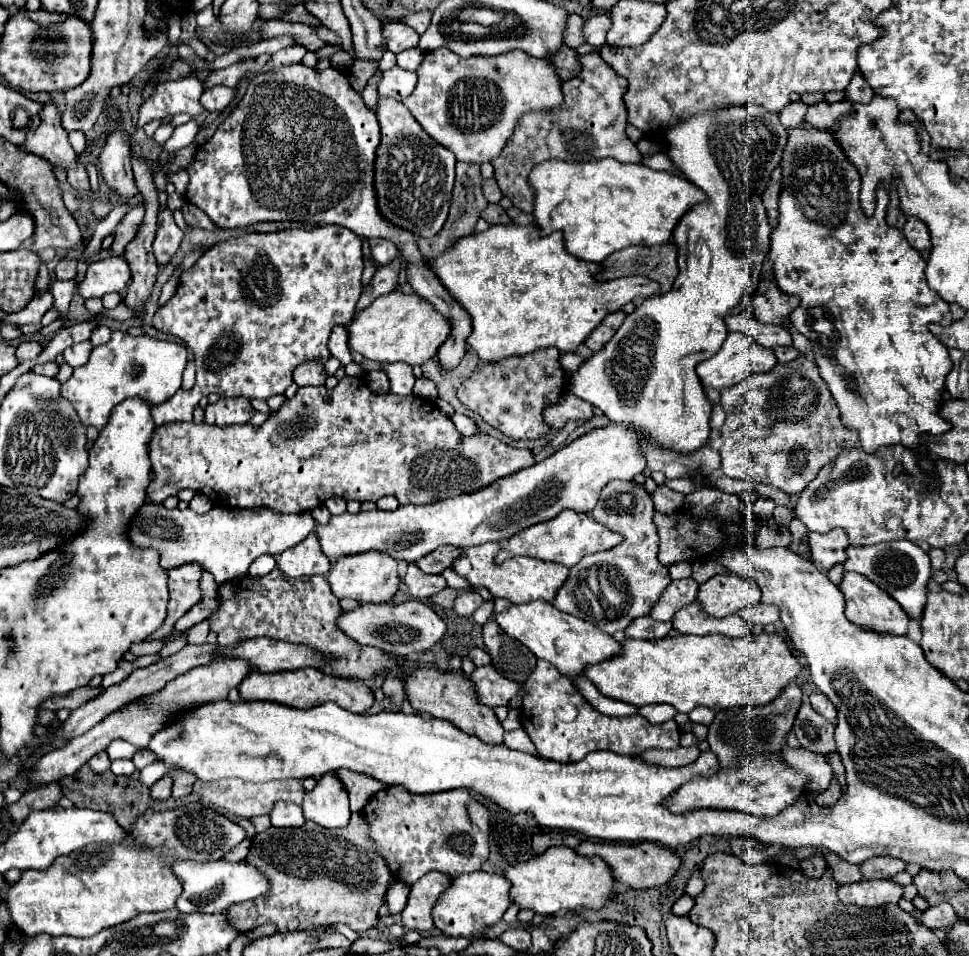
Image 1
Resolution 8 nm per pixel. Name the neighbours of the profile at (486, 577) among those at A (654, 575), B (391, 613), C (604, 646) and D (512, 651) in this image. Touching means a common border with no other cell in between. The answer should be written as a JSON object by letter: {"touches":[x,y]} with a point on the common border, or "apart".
{"A":{"touches":[561,586]},"B":"apart","C":{"touches":[532,601]},"D":"apart"}

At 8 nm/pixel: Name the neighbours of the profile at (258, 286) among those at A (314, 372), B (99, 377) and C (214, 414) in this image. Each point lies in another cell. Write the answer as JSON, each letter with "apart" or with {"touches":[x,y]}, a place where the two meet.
{"A":{"touches":[302,363]},"B":{"touches":[166,399]},"C":{"touches":[236,396]}}

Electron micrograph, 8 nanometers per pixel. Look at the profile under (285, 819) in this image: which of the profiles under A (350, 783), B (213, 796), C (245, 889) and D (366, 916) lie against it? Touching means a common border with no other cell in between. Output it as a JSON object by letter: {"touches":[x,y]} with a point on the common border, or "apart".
{"A":"apart","B":{"touches":[284,801]},"C":"apart","D":{"touches":[289,826]}}

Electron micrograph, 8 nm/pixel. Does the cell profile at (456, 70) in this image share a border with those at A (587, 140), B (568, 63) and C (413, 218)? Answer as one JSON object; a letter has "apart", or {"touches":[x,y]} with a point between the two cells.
{"A":{"touches":[530,111]},"B":{"touches":[554,68]},"C":{"touches":[427,132]}}

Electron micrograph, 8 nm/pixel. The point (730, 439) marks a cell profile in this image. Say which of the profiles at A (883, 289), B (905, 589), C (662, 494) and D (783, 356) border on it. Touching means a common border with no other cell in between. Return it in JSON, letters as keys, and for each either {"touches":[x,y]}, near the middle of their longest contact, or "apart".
{"A":{"touches":[835,401]},"B":"apart","C":"apart","D":{"touches":[789,362]}}

